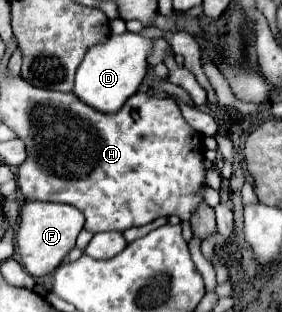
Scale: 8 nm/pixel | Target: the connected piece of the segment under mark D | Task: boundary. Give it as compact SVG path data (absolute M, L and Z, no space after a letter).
M125 32L121 36L111 36L105 44L89 48L81 66L75 74L73 94L87 106L103 112L115 114L133 96L147 72L147 56L151 52L151 40L133 32Z

